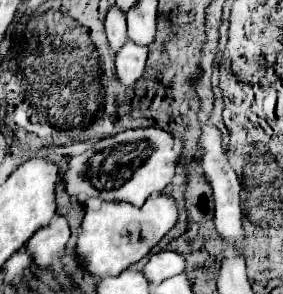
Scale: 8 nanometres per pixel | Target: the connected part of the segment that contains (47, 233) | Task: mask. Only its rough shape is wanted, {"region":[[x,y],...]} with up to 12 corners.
{"region":[[54,215],[26,245],[36,267],[50,267],[70,239],[64,215]]}

